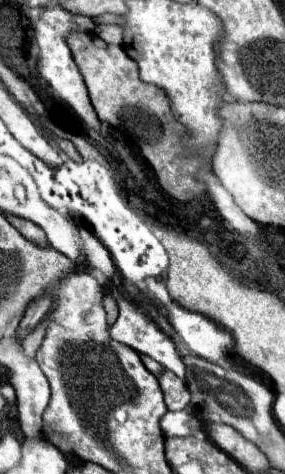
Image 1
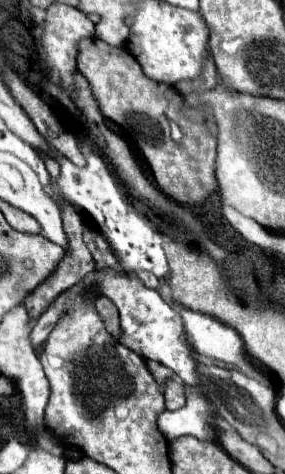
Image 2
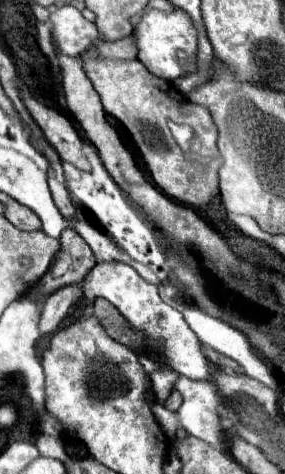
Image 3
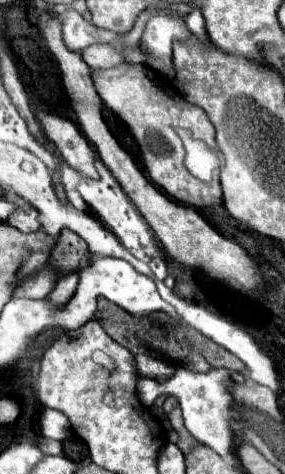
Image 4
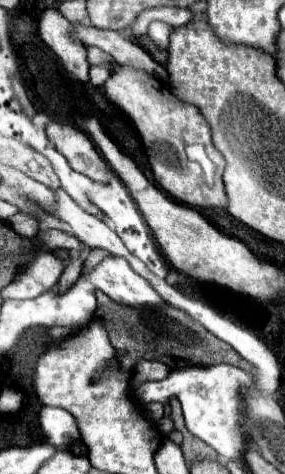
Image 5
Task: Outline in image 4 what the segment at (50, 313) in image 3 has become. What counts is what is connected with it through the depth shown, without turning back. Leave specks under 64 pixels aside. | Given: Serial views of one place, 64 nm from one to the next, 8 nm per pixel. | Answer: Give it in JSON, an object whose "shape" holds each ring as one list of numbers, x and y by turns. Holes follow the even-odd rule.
{"shape":[[70,274,70,276,58,280,56,286,54,286,54,290,48,294,48,302,50,302,54,308,66,306,68,300,74,296,76,286,78,286,78,276,76,276,76,274]]}

